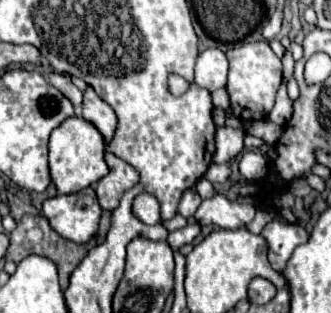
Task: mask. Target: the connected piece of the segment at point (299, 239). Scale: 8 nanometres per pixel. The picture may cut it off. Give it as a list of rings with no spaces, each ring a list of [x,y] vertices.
[[[276,218],[264,226],[260,236],[268,242],[268,260],[276,272],[282,272],[294,248],[308,240],[308,232],[304,228],[300,228],[298,224],[280,222]]]

